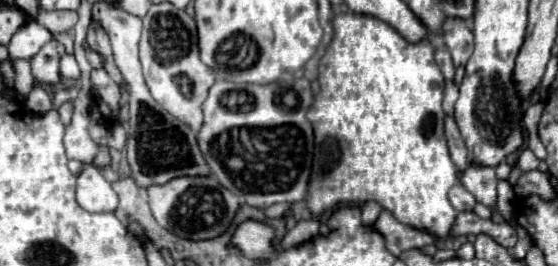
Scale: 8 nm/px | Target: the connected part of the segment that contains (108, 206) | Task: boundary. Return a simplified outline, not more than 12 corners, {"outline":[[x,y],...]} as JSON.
{"outline":[[85,165],[77,203],[93,213],[115,213],[113,184]]}

